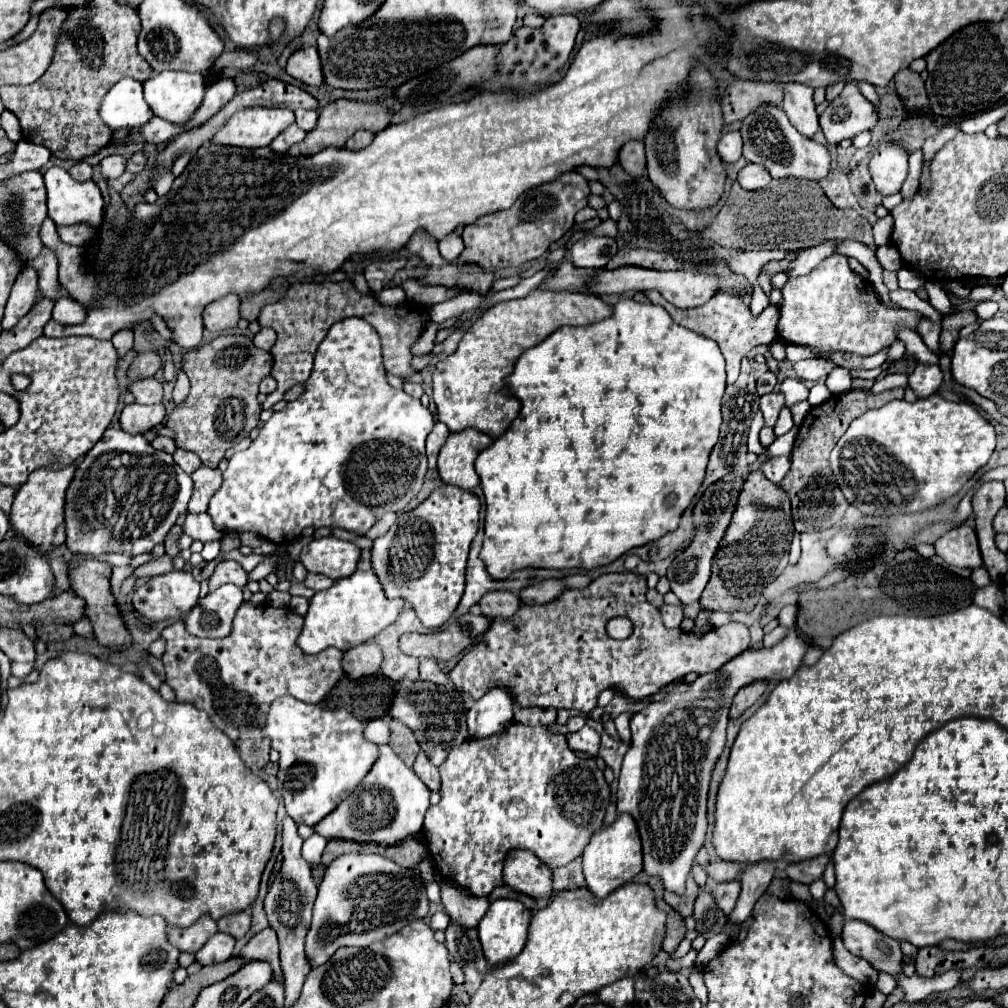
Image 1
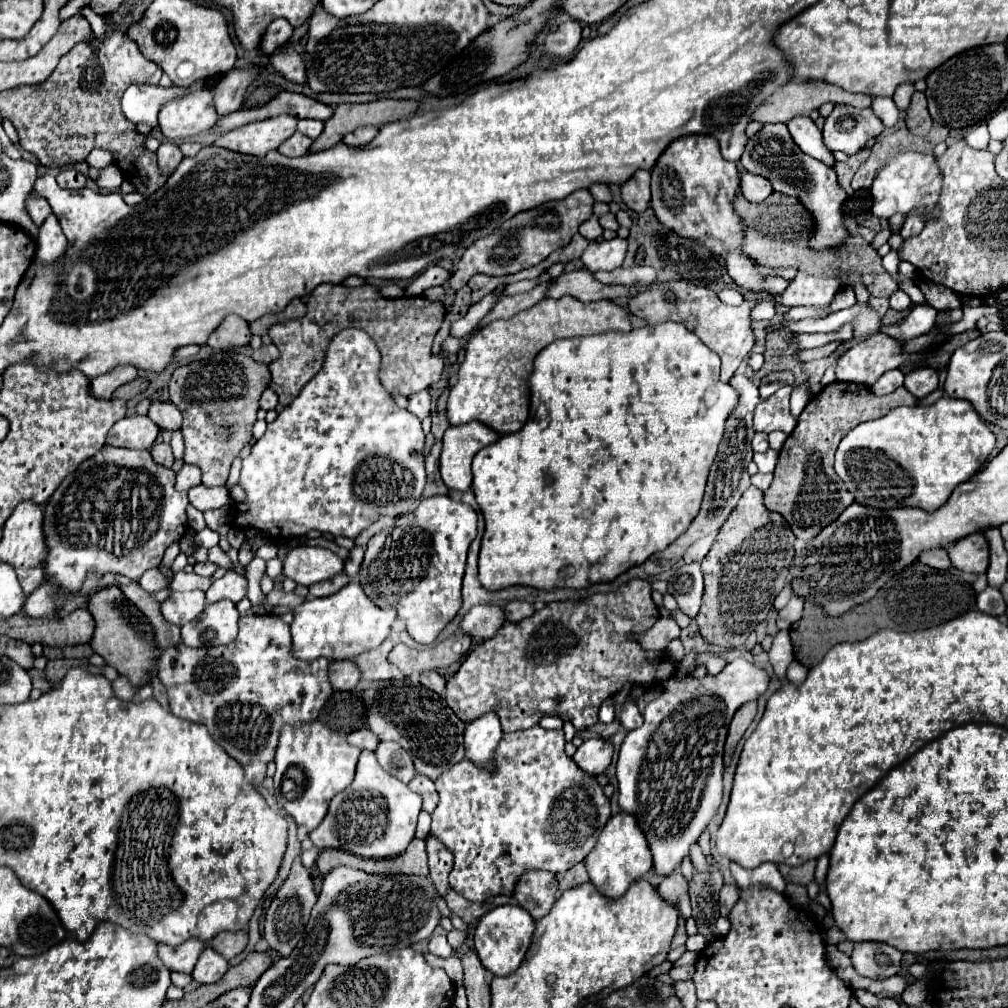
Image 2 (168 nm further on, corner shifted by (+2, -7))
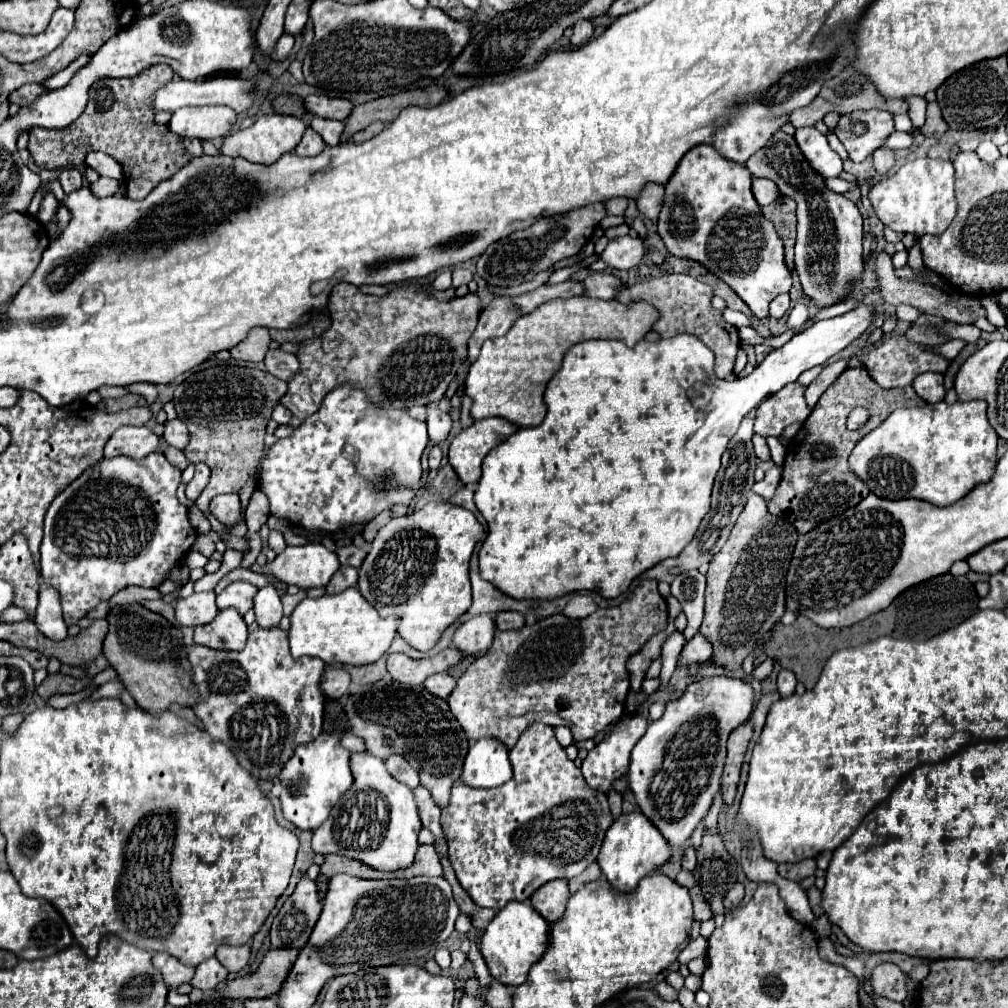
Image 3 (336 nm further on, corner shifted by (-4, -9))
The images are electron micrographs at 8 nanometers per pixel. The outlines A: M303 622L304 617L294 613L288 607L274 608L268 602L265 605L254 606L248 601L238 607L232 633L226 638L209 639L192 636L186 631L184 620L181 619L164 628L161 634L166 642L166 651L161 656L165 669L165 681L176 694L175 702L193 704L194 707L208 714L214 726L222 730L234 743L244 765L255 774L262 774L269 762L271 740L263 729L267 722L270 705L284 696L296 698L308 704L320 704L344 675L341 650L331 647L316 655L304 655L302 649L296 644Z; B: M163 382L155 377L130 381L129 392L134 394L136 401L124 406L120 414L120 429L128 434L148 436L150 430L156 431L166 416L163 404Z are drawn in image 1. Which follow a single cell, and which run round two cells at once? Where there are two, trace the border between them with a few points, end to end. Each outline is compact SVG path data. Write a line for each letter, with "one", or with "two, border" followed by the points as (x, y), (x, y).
A: one
B: two, border (135, 402), (138, 401), (143, 404), (162, 403)

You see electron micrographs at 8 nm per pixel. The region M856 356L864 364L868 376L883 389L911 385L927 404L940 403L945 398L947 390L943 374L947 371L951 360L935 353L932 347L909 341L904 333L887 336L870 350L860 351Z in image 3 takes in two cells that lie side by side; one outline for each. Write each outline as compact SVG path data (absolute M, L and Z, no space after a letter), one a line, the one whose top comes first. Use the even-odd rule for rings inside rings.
M904 333L887 336L870 350L860 351L856 356L864 364L868 376L883 389L912 385L918 375L926 372L944 374L951 362L946 357L935 353L932 347L909 341Z
M926 372L918 375L911 387L917 391L917 395L927 404L940 403L946 395L944 378L941 373Z

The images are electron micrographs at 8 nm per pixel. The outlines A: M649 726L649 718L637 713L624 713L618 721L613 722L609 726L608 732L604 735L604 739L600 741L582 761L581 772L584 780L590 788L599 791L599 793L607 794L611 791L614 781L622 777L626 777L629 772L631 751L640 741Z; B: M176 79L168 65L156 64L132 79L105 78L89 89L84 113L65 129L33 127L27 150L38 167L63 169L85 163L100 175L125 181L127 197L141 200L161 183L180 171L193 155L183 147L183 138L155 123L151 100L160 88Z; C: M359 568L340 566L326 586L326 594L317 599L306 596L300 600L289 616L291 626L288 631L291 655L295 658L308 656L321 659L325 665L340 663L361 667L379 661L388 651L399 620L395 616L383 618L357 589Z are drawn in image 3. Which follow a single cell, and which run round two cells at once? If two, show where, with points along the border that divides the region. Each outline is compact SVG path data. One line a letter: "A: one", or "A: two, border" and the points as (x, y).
A: one
B: two, border (85, 162), (85, 157), (91, 151), (107, 152), (122, 167), (123, 179)
C: two, border (356, 586), (348, 587), (336, 594), (326, 594)

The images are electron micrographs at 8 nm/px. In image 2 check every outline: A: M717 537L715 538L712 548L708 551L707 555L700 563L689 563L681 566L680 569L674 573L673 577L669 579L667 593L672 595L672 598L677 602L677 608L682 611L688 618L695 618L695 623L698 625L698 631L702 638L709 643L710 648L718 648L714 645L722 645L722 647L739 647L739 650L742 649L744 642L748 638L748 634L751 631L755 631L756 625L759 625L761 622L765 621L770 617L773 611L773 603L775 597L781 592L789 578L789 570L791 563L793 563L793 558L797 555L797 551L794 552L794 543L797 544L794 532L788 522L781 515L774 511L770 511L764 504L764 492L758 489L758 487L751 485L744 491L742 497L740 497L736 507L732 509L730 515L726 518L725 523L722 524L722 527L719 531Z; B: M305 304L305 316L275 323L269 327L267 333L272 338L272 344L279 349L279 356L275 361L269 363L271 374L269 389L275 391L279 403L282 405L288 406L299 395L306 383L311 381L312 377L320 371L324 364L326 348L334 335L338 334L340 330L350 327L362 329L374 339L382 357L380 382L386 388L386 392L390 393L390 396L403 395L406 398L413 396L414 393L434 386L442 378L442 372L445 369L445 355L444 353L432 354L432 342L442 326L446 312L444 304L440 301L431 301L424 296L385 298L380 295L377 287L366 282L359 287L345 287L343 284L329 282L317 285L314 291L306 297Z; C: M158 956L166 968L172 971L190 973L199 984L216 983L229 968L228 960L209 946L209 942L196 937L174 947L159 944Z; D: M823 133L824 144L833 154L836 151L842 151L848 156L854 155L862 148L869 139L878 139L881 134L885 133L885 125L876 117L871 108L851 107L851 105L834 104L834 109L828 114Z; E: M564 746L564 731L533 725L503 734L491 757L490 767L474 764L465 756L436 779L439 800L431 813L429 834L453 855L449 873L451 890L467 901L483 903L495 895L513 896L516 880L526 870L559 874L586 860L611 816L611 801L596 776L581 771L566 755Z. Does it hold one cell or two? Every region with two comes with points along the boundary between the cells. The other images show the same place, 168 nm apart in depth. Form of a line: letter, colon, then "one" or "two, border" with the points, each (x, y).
A: two, border (701, 564), (703, 579), (702, 599), (695, 618)
B: one
C: two, border (208, 946), (199, 954), (191, 974)
D: one
E: one

